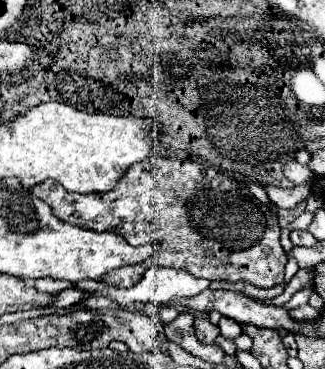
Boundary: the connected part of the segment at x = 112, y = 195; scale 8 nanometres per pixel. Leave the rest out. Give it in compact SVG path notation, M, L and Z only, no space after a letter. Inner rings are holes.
M154 155L150 161L140 161L128 169L128 173L118 181L116 189L108 193L70 193L62 185L52 179L42 181L40 185L32 187L32 193L52 207L52 213L64 221L92 231L114 231L120 233L130 245L146 245L146 243L162 243L164 249L157 251L148 259L136 264L113 270L102 277L110 285L128 287L134 285L136 279L152 265L183 269L198 278L211 281L246 281L256 287L274 287L284 281L284 249L280 245L280 225L278 217L272 213L270 207L262 205L250 189L236 179L194 161L182 161L172 157L158 157Z

